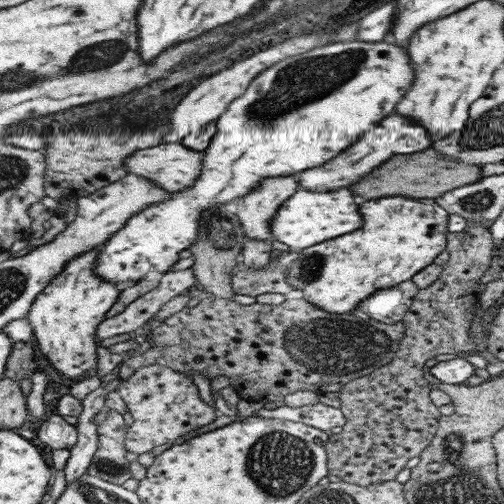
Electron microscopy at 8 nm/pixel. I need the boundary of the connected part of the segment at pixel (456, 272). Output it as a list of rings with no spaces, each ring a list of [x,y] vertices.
[[[471,223],[471,226],[466,226],[461,232],[447,232],[445,249],[448,251],[449,258],[442,265],[439,276],[427,287],[418,289],[409,310],[403,314],[401,322],[405,327],[405,333],[393,359],[387,365],[343,384],[339,390],[341,403],[339,409],[345,417],[345,423],[339,433],[329,433],[323,446],[327,473],[337,477],[339,481],[357,484],[357,486],[371,486],[371,484],[393,481],[405,467],[407,460],[419,456],[419,453],[430,443],[437,430],[438,420],[441,418],[438,408],[429,399],[429,383],[422,376],[425,362],[433,359],[437,354],[460,356],[484,348],[485,340],[481,341],[481,344],[476,344],[470,334],[469,326],[473,320],[473,300],[477,300],[477,295],[482,291],[482,286],[477,283],[477,280],[489,268],[494,249],[491,234],[481,224]]]

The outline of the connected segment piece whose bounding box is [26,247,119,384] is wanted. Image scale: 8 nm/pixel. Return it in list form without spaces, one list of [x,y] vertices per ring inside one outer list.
[[[99,247],[69,260],[63,270],[35,296],[26,314],[36,353],[43,355],[47,364],[69,384],[82,380],[89,370],[96,370],[96,348],[99,344],[95,328],[119,296],[116,284],[109,284],[95,276],[93,267],[97,253]]]

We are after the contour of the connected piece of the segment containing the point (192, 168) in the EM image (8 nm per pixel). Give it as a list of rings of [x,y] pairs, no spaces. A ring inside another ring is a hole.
[[[173,142],[173,144],[158,144],[153,147],[144,148],[135,151],[123,161],[123,168],[127,170],[127,174],[135,174],[139,178],[145,178],[149,182],[153,182],[157,188],[166,192],[182,191],[185,187],[193,184],[199,175],[201,169],[202,152],[195,152],[185,148],[181,142]]]

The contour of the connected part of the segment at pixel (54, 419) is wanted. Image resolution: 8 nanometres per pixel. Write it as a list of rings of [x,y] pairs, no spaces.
[[[53,414],[44,420],[36,430],[37,436],[45,447],[52,450],[70,450],[76,442],[76,430],[60,418],[59,414]]]

